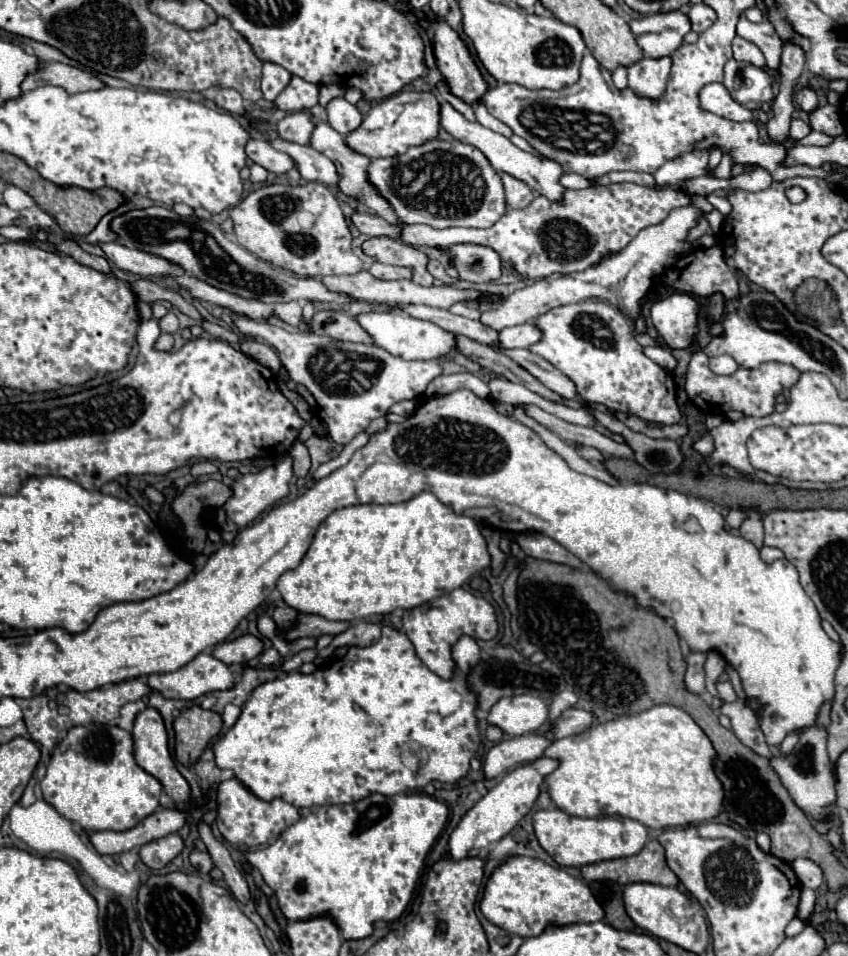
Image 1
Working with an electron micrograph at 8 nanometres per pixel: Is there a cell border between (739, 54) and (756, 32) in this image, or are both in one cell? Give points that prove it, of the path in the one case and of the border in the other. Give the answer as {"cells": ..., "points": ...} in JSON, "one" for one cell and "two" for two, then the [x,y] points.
{"cells":"two","points":[[737,36],[743,37],[748,41],[752,41],[754,45],[757,45],[760,48],[760,51],[762,51],[763,56],[765,57],[765,68]]}

